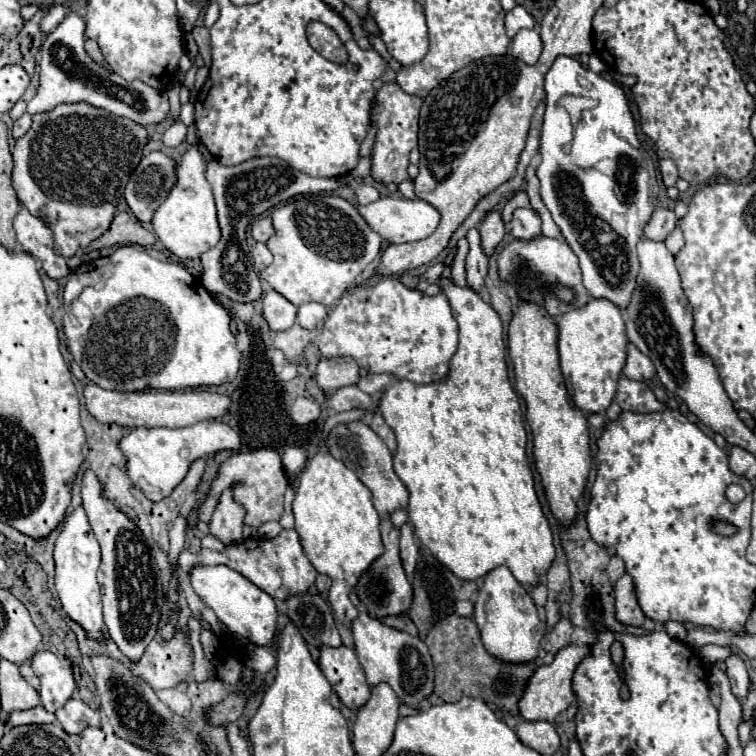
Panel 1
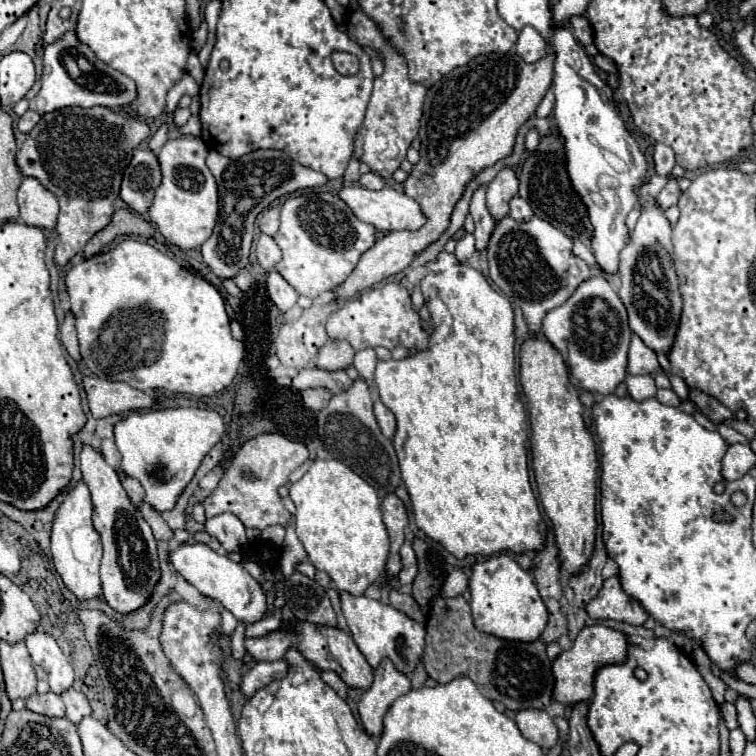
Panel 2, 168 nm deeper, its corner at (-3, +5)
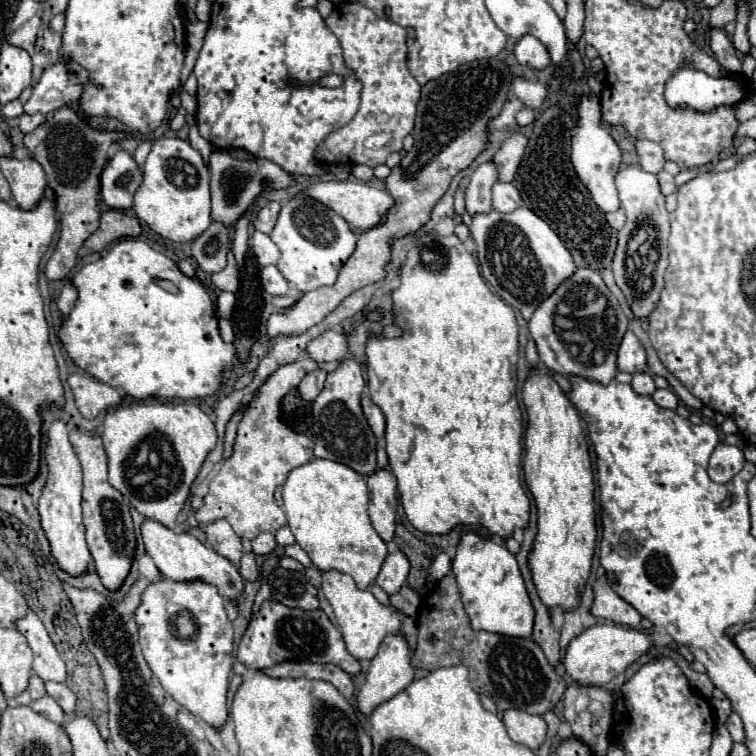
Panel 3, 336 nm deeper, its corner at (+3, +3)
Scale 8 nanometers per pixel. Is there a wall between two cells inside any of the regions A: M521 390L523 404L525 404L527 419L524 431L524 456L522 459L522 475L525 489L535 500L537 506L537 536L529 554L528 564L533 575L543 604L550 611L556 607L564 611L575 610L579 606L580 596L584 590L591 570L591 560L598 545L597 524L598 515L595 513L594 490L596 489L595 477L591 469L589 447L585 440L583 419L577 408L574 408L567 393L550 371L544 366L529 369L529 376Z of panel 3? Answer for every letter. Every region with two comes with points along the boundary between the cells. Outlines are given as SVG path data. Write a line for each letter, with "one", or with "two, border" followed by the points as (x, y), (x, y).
A: one

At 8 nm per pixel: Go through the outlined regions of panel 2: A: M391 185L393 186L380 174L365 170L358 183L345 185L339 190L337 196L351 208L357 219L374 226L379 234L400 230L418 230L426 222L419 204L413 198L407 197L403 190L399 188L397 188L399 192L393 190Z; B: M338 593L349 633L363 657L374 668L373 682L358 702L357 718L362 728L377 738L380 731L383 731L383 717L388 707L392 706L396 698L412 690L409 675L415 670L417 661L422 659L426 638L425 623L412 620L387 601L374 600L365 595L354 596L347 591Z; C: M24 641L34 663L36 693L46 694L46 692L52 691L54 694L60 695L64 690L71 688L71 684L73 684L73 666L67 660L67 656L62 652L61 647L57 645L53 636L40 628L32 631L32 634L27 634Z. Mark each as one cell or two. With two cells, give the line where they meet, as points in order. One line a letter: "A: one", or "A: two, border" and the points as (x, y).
A: two, border (358, 183), (369, 189), (379, 189), (388, 183)
B: two, border (374, 668), (387, 657), (408, 676)
C: two, border (34, 665), (38, 665), (45, 672), (50, 690)

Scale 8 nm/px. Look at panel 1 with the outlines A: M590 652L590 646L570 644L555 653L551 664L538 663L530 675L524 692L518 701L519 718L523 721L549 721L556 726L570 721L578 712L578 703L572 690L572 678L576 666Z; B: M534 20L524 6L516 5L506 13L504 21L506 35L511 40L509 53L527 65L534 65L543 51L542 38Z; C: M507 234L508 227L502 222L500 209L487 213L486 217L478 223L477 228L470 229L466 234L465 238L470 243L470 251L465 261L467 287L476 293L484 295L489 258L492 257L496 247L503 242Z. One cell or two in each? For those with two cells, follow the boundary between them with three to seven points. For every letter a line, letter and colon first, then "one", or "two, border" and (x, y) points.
A: one
B: two, border (536, 27), (521, 28), (510, 39)
C: two, border (477, 227), (480, 247), (489, 257)

